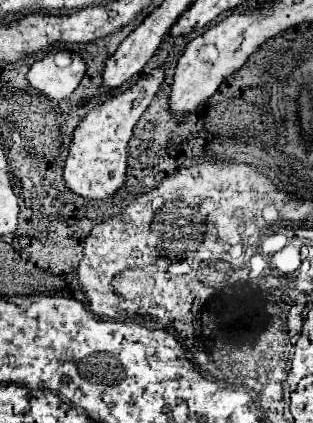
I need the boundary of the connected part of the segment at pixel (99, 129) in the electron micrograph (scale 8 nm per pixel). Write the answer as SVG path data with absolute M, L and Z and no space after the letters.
M160 65L152 69L152 73L144 75L130 89L112 95L102 105L94 107L76 127L74 139L70 145L70 153L64 167L64 179L68 187L82 197L88 199L104 199L112 195L124 183L126 173L126 145L132 137L132 129L138 123L140 115L146 111L160 85L164 83L166 67Z

